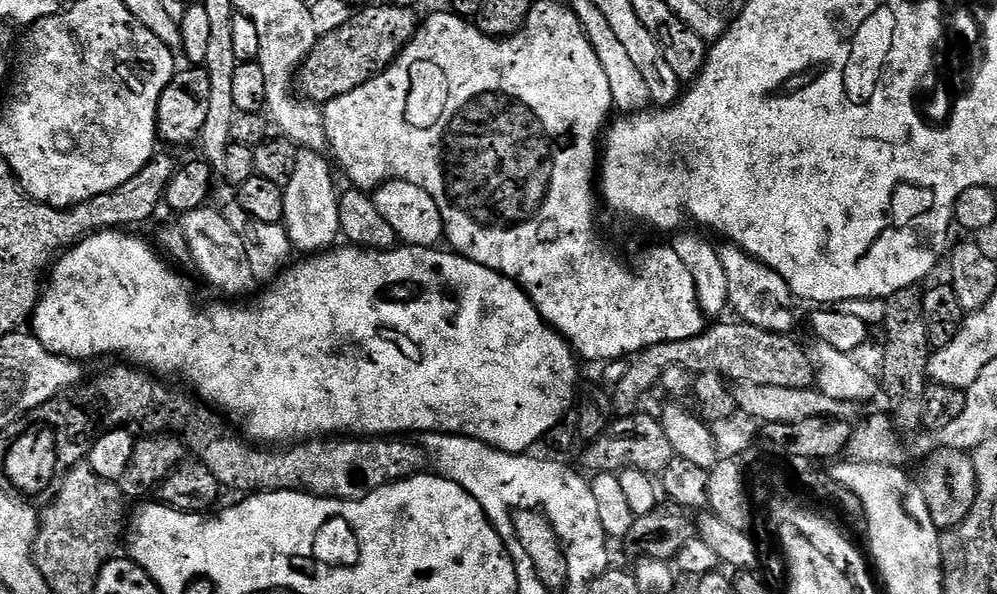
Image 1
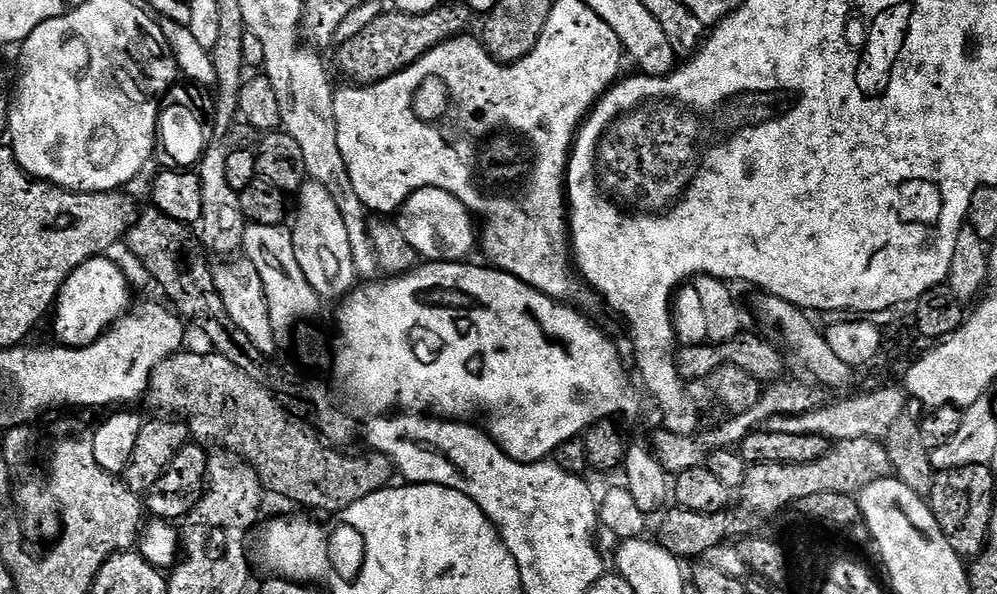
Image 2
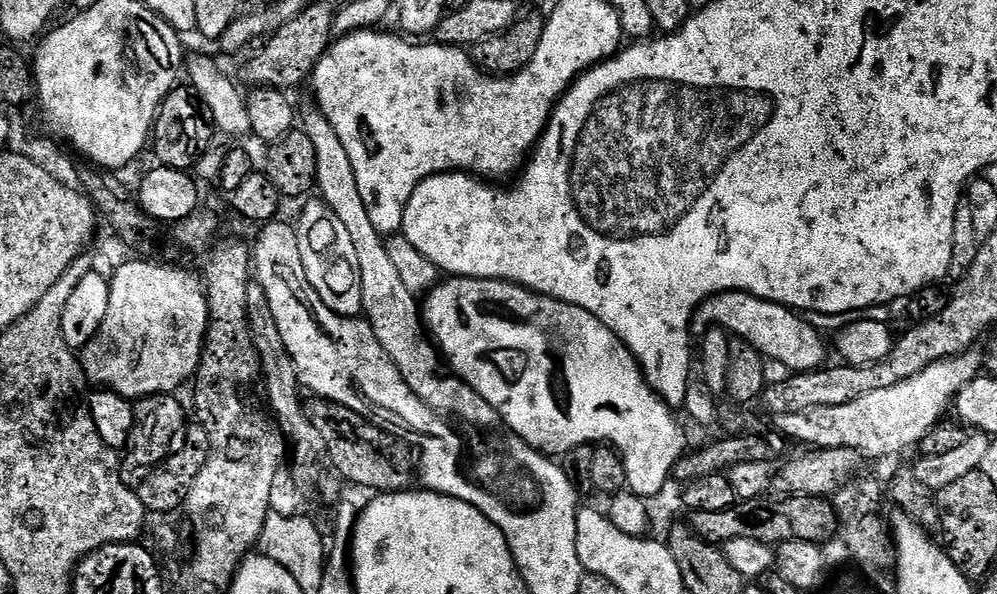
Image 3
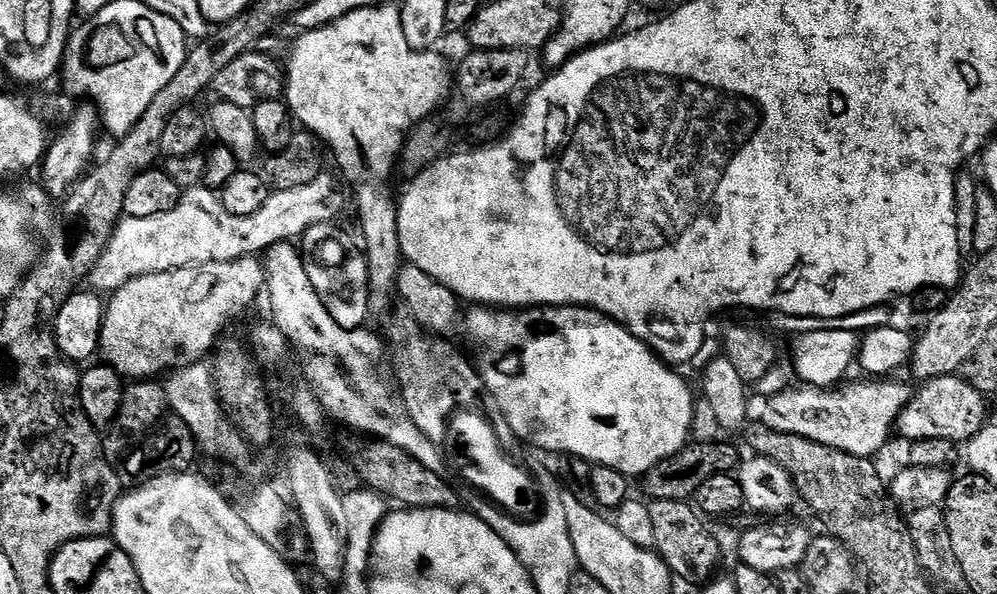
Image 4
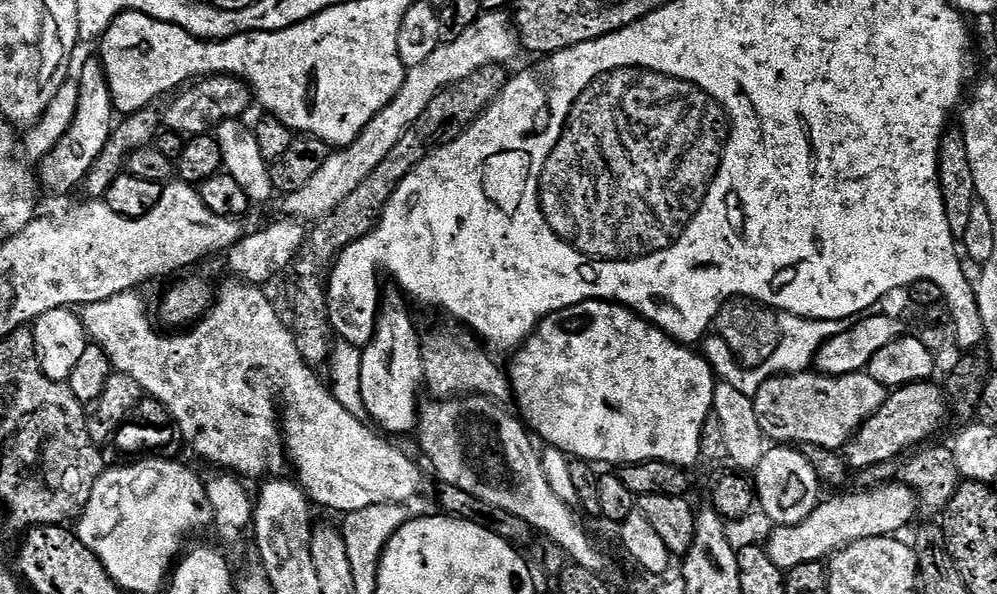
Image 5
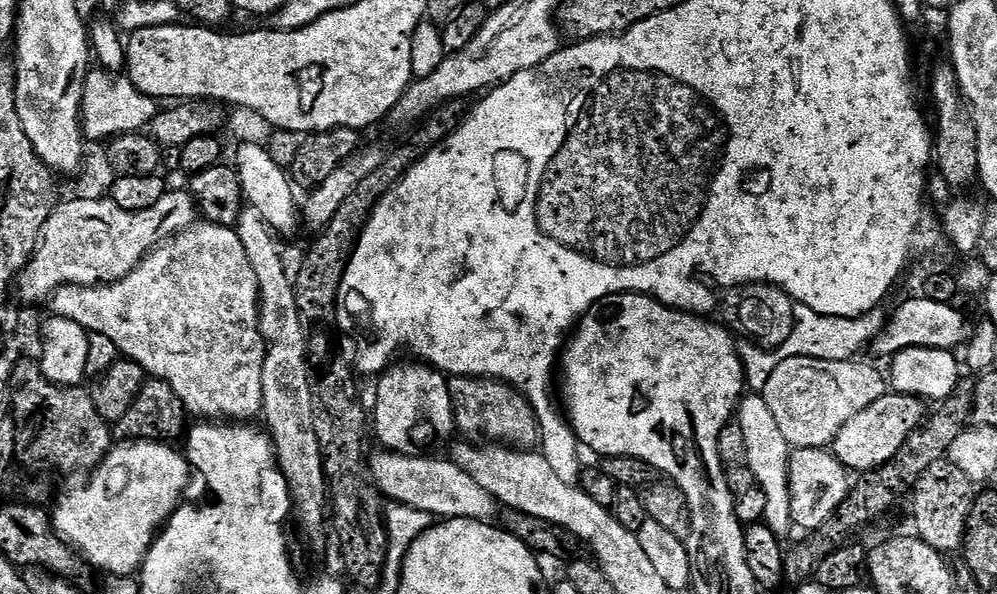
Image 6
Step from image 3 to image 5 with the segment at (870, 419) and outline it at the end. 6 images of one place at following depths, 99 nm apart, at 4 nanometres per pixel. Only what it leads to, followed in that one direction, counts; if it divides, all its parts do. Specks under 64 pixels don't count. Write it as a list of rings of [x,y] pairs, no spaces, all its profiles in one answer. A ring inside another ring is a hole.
[[[815,370],[800,373],[790,373],[770,377],[757,390],[754,401],[758,418],[758,425],[769,441],[779,442],[784,446],[805,446],[843,449],[852,439],[860,427],[884,405],[886,389],[883,384],[874,382],[867,371],[846,374],[845,376],[822,376]]]

